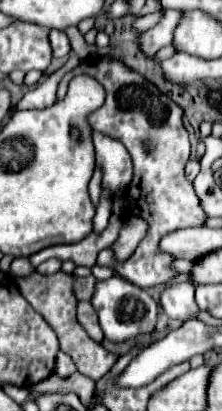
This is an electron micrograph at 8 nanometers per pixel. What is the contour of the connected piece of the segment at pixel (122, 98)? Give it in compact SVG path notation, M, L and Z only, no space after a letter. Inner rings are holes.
M98 57L96 61L84 61L76 69L72 69L60 81L58 101L64 99L68 91L68 81L80 73L92 75L106 89L104 105L88 115L90 127L122 141L134 161L134 177L126 191L126 215L136 215L148 221L148 233L128 261L116 263L112 251L104 249L98 255L98 265L112 267L120 277L128 279L138 287L170 283L176 271L172 271L170 267L172 257L158 249L162 235L182 227L200 227L206 219L204 211L200 209L200 201L194 193L194 187L184 175L184 165L190 159L190 141L182 125L182 109L172 99L168 99L168 95L164 95L154 83L148 83L148 79L136 75L136 71L128 71L128 67L124 67L124 63L114 57ZM142 141L152 143L150 153L142 147Z

